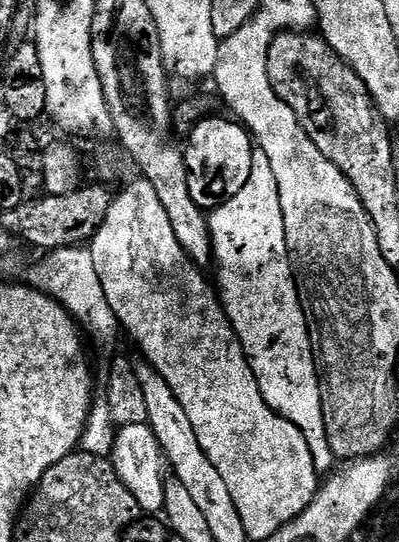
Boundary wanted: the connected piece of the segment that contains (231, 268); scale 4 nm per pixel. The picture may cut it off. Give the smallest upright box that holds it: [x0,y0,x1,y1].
[207,147,337,474]

